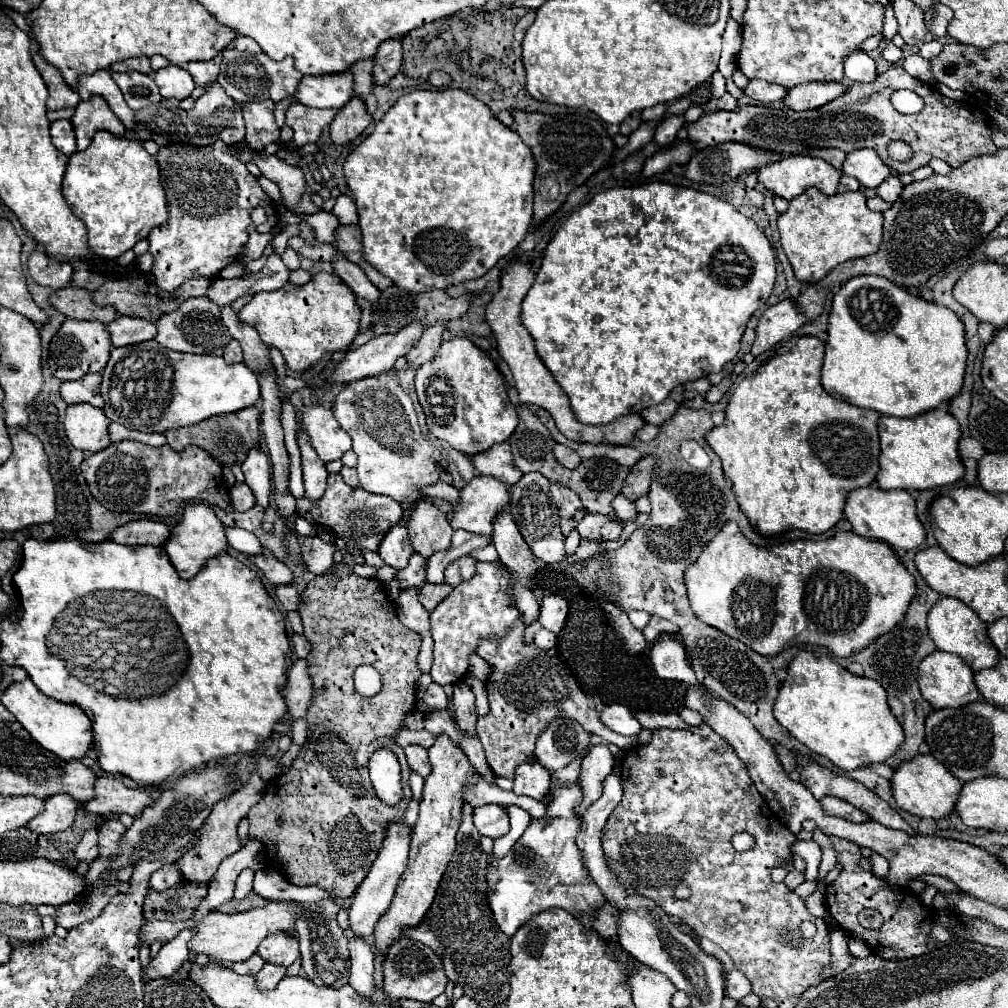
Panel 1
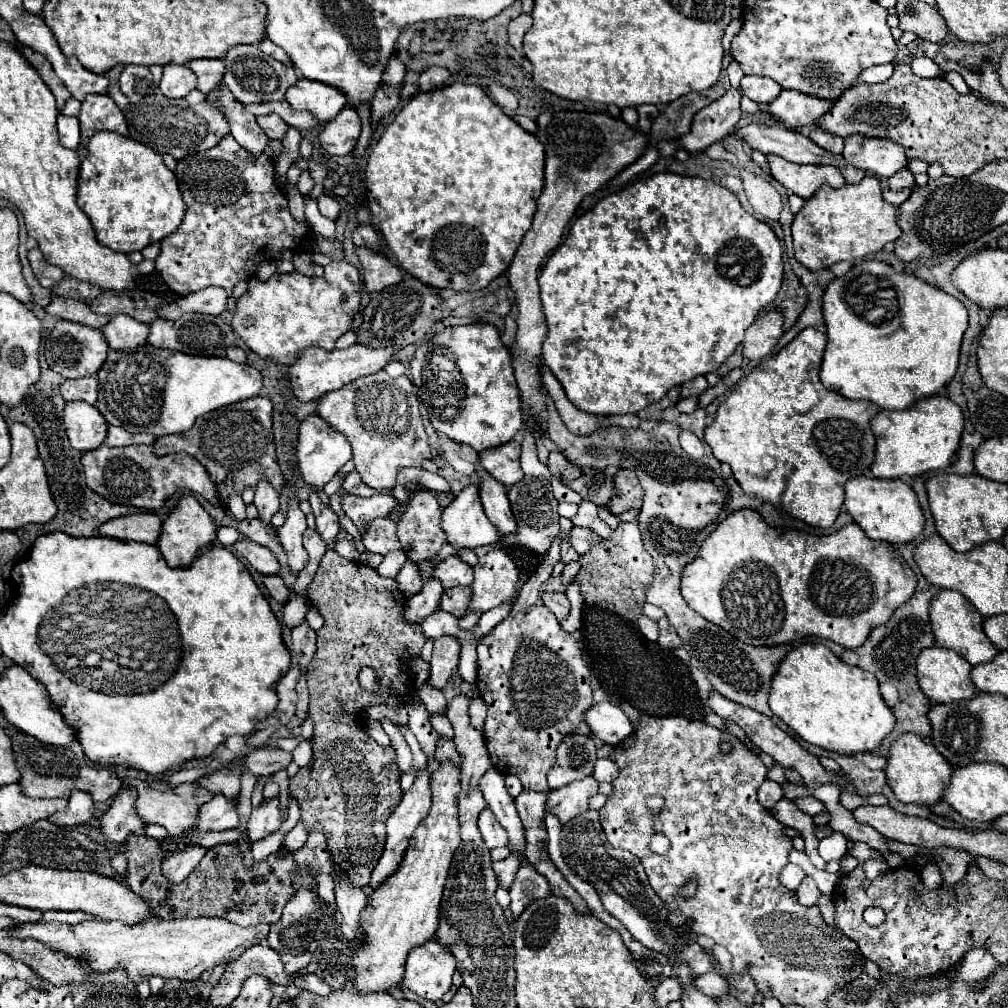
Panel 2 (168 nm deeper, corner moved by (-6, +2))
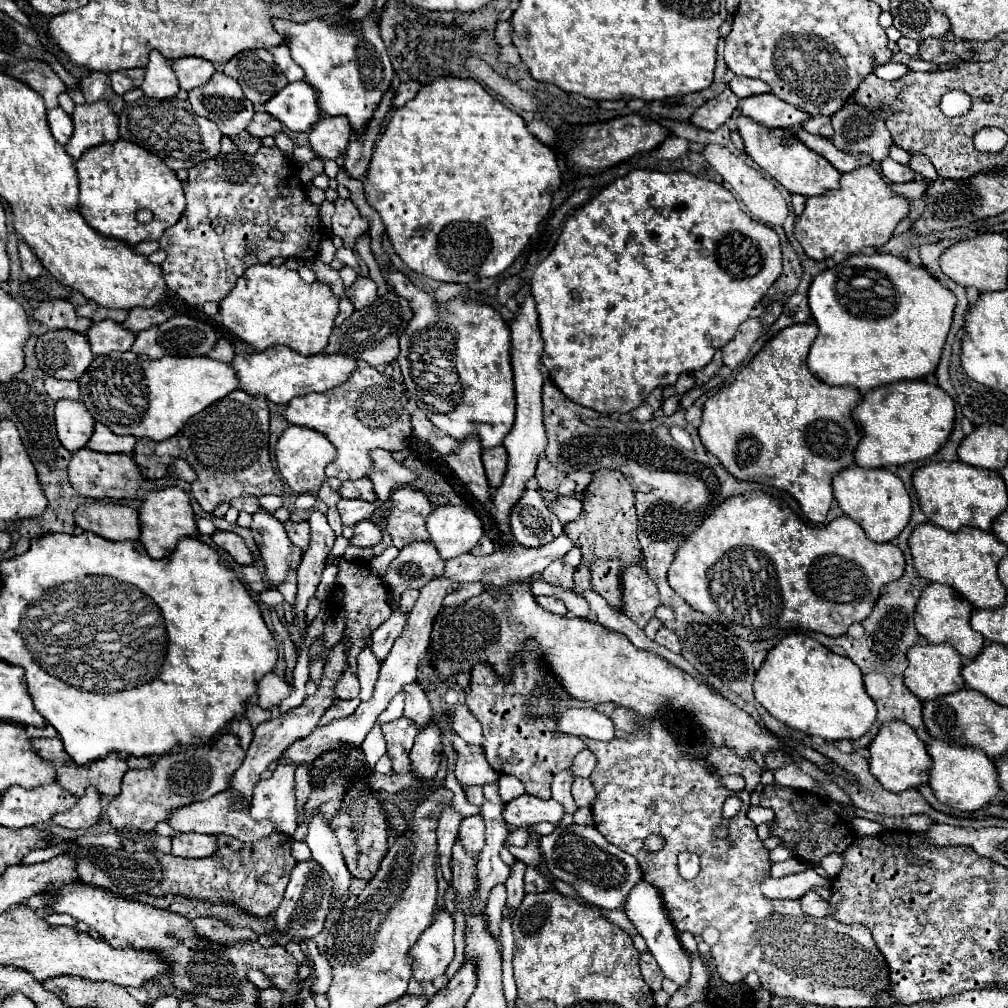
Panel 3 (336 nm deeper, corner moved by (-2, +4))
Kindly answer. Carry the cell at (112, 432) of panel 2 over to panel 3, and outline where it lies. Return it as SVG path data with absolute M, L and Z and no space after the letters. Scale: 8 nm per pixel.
M96 424L94 436L90 438L90 442L86 444L88 448L96 450L96 452L134 452L136 446L136 438L134 436L116 436L108 426L104 424Z

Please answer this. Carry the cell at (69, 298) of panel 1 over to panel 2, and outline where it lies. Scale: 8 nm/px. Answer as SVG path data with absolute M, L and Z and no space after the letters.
M54 298L48 304L46 314L58 316L58 318L68 320L68 322L78 322L78 324L84 324L84 326L90 326L90 328L98 328L98 330L110 320L110 318L104 318L104 316L92 314L92 310L88 310L86 302L68 300L68 298Z

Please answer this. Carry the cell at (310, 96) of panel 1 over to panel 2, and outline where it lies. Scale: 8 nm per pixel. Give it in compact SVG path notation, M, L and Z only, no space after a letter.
M306 78L298 80L292 88L288 88L284 100L296 112L314 114L320 124L336 118L336 114L346 106L346 98L344 94L340 94L340 90L322 82L310 82Z

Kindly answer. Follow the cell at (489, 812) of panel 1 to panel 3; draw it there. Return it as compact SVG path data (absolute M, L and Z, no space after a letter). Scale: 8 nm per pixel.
M480 814L464 818L462 824L460 824L460 828L458 828L460 840L462 840L464 846L466 846L468 850L472 850L472 852L482 852L484 840L486 840L486 838L484 838L484 832L486 832L486 828L484 828L484 820L482 820Z

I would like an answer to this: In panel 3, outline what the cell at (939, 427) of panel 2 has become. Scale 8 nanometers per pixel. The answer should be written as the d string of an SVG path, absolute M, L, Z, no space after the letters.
M924 380L896 382L864 394L864 400L852 412L862 430L856 464L866 470L898 468L934 456L954 428L954 414L954 400L940 386Z

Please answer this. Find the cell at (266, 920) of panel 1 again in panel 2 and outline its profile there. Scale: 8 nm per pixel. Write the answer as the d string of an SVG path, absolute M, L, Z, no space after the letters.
M150 918L136 926L124 926L122 922L91 920L76 926L59 922L28 922L13 929L13 936L32 938L42 942L46 948L62 952L76 960L84 958L88 966L96 972L126 970L134 984L148 980L152 976L160 978L180 978L196 980L204 970L218 964L236 960L248 946L260 944L268 934L268 924L240 928L224 918L186 918L186 920L158 920Z

